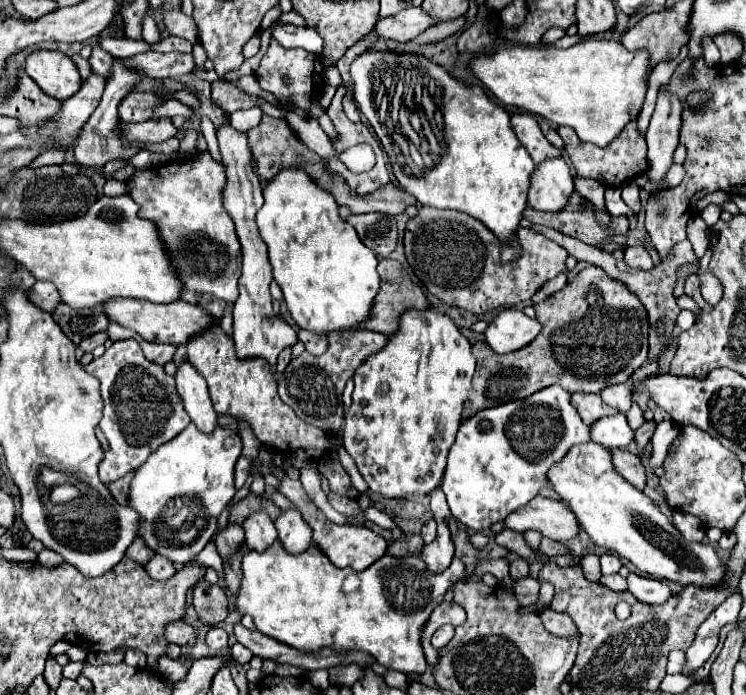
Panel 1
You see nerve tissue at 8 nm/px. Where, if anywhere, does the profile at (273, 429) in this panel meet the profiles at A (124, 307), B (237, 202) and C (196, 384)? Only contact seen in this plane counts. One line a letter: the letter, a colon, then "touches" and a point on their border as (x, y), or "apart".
A: touches (200, 332)
B: touches (254, 356)
C: touches (206, 384)

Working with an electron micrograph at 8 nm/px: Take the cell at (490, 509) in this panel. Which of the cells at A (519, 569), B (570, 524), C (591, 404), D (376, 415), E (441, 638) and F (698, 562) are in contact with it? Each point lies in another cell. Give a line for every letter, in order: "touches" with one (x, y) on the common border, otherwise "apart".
A: apart
B: touches (519, 506)
C: touches (577, 412)
D: touches (448, 453)
E: apart
F: touches (562, 457)

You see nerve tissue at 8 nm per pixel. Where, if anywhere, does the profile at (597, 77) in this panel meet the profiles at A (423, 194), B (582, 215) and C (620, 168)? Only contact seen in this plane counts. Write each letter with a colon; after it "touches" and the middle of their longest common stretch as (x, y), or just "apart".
A: touches (492, 96)
B: apart
C: touches (591, 142)

